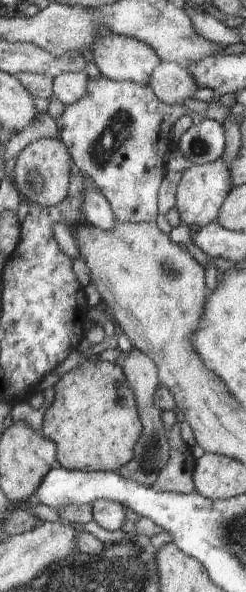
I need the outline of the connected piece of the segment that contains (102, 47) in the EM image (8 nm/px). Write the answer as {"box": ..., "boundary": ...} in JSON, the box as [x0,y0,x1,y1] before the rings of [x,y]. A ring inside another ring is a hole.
{"box":[91,28,161,86],"boundary":[[[102,28],[91,45],[95,64],[102,75],[116,81],[133,81],[143,86],[149,85],[150,74],[161,62],[154,49],[143,41],[127,35],[115,34],[108,28]]]}

